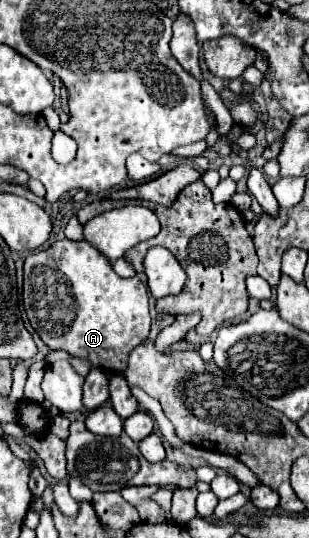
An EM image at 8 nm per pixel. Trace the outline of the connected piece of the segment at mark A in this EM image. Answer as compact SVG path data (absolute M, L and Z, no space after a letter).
M58 240L46 250L28 254L24 260L24 310L42 342L52 350L64 350L74 358L88 360L92 366L102 368L106 372L122 372L128 364L130 352L148 338L148 306L150 304L146 286L136 276L120 278L112 270L110 262L86 240Z

